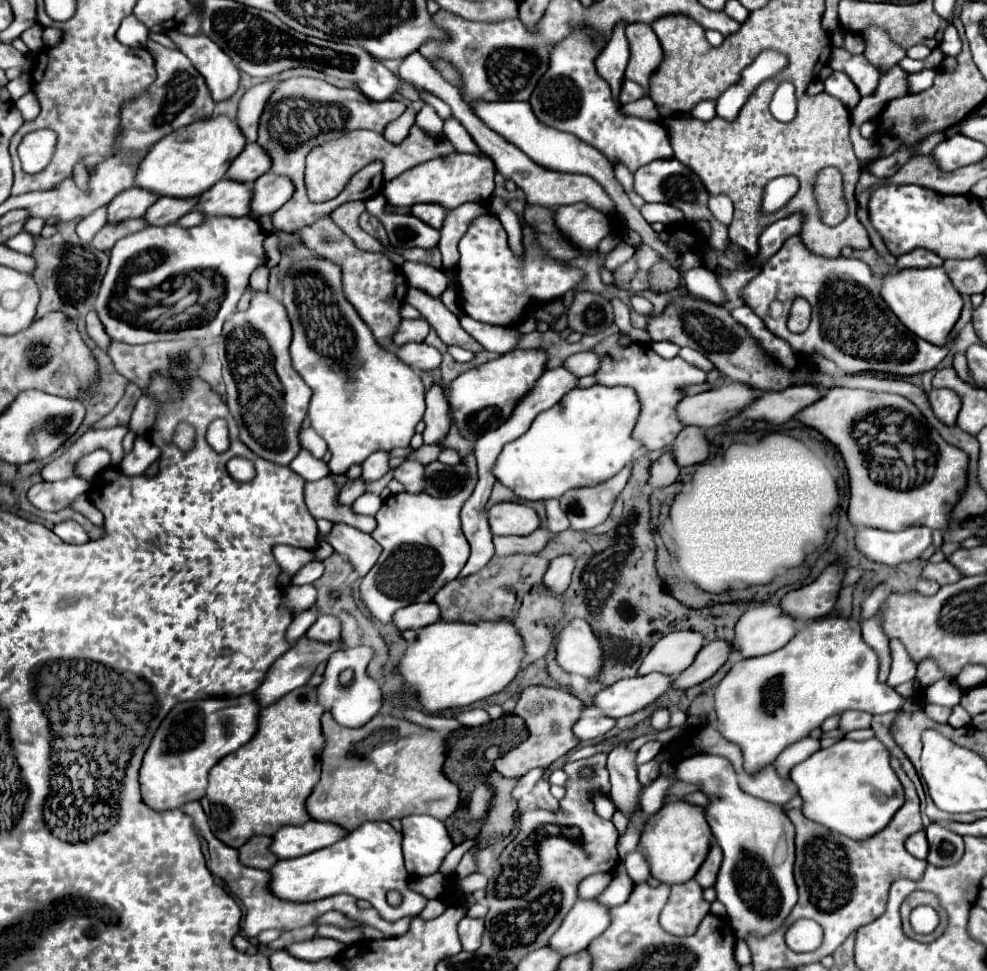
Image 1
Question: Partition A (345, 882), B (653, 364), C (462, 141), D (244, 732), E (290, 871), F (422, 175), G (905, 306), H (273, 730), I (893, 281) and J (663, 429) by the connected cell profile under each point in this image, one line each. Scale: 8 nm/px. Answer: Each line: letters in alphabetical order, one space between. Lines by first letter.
A E
B J
C
D
F
G I
H

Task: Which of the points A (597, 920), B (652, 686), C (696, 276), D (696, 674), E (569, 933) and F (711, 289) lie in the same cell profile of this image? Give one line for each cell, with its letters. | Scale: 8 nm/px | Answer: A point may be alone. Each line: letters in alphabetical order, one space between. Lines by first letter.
A E
B
C F
D

